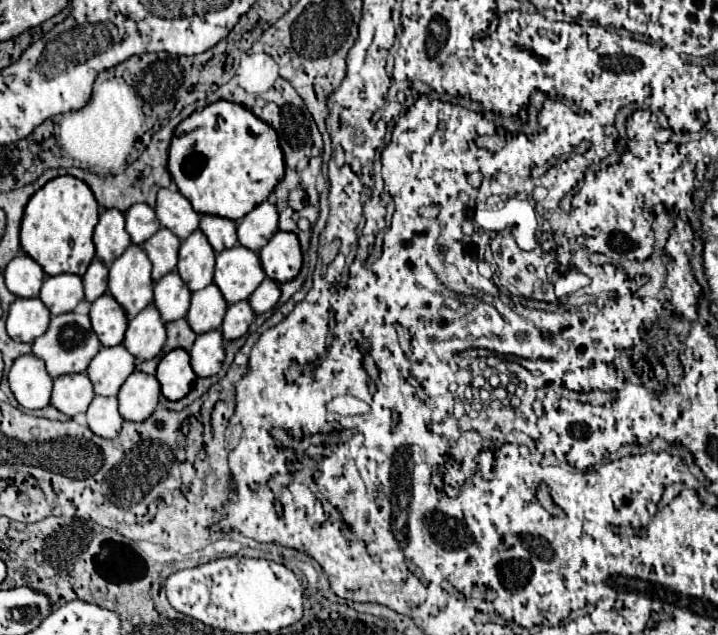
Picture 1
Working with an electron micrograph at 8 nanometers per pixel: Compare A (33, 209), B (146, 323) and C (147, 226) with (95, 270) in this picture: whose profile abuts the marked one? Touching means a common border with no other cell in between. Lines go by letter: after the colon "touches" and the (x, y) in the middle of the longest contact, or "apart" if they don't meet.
A: touches (88, 266)
B: apart
C: apart

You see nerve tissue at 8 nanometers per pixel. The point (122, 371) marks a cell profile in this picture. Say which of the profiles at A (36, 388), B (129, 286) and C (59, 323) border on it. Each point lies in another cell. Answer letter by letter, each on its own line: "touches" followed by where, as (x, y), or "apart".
A: apart
B: apart
C: touches (92, 358)

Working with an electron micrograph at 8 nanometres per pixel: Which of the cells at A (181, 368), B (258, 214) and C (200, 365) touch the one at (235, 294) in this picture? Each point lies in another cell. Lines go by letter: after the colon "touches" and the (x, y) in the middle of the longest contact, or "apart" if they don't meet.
A: apart
B: touches (247, 248)
C: apart

